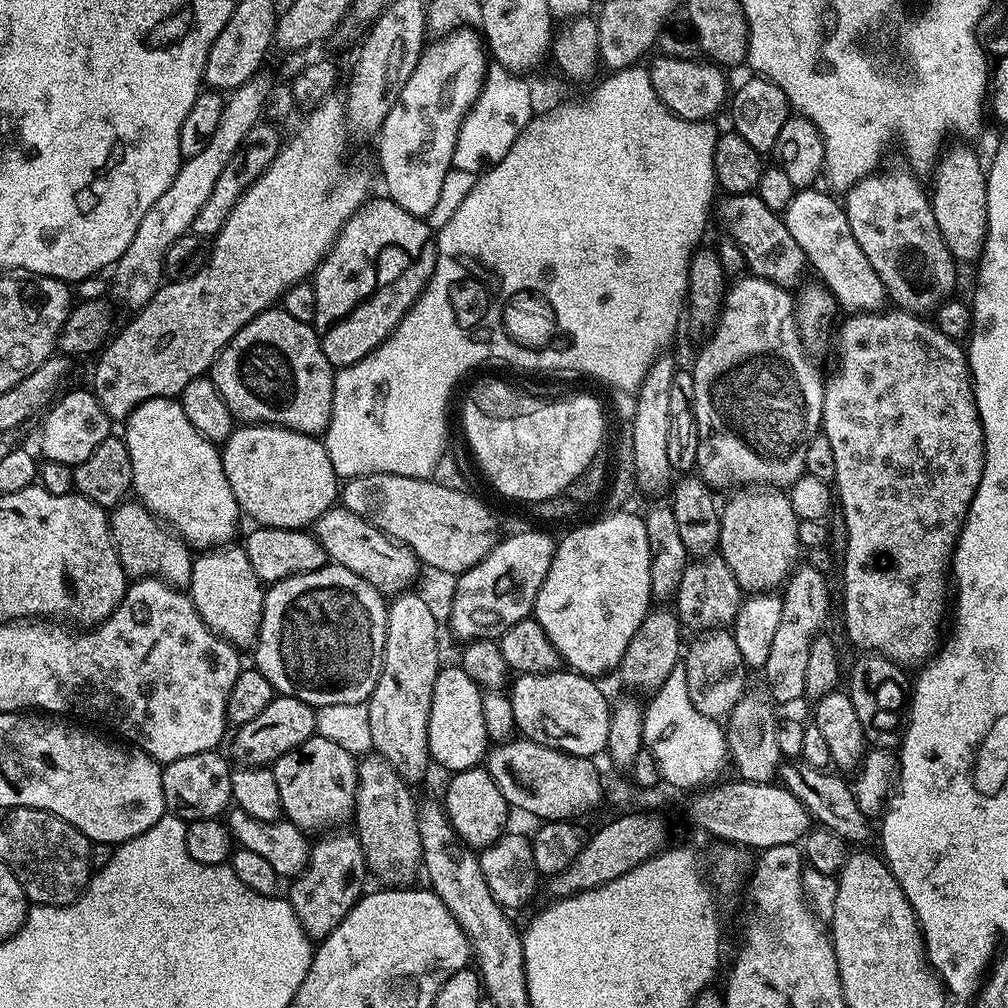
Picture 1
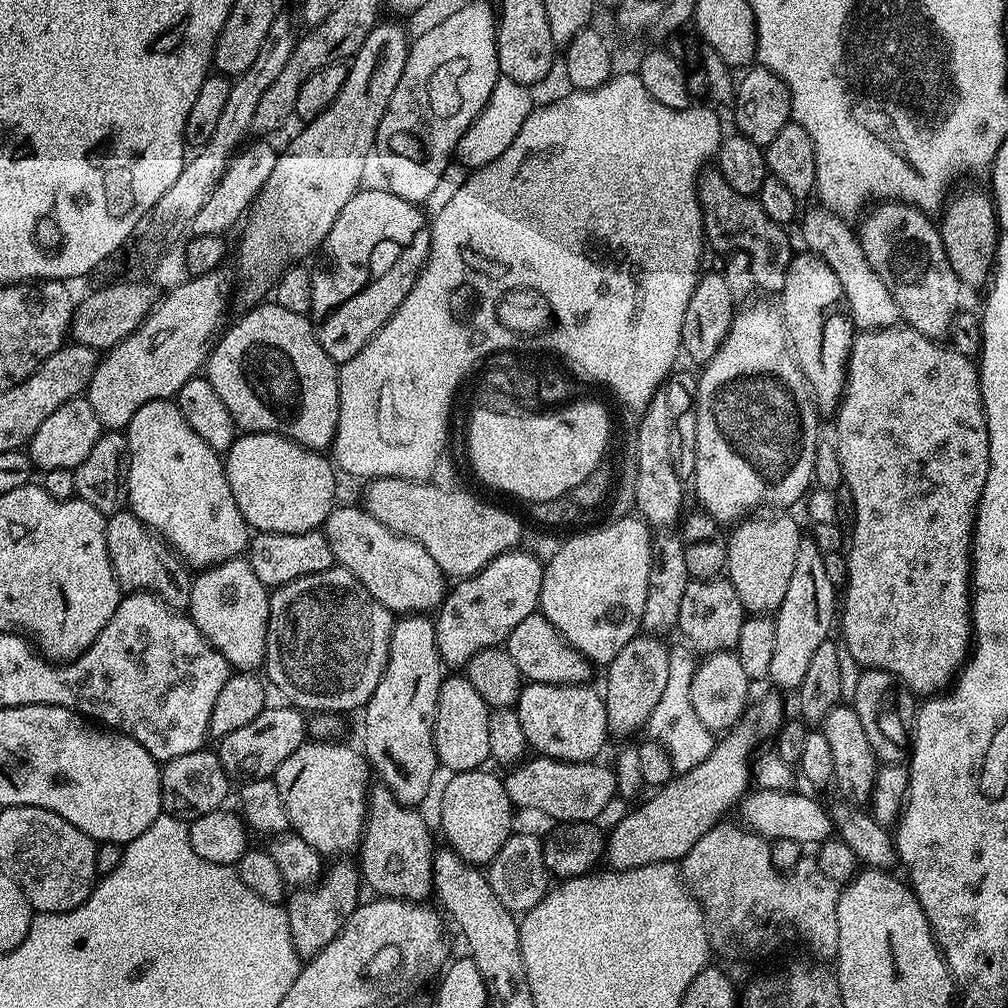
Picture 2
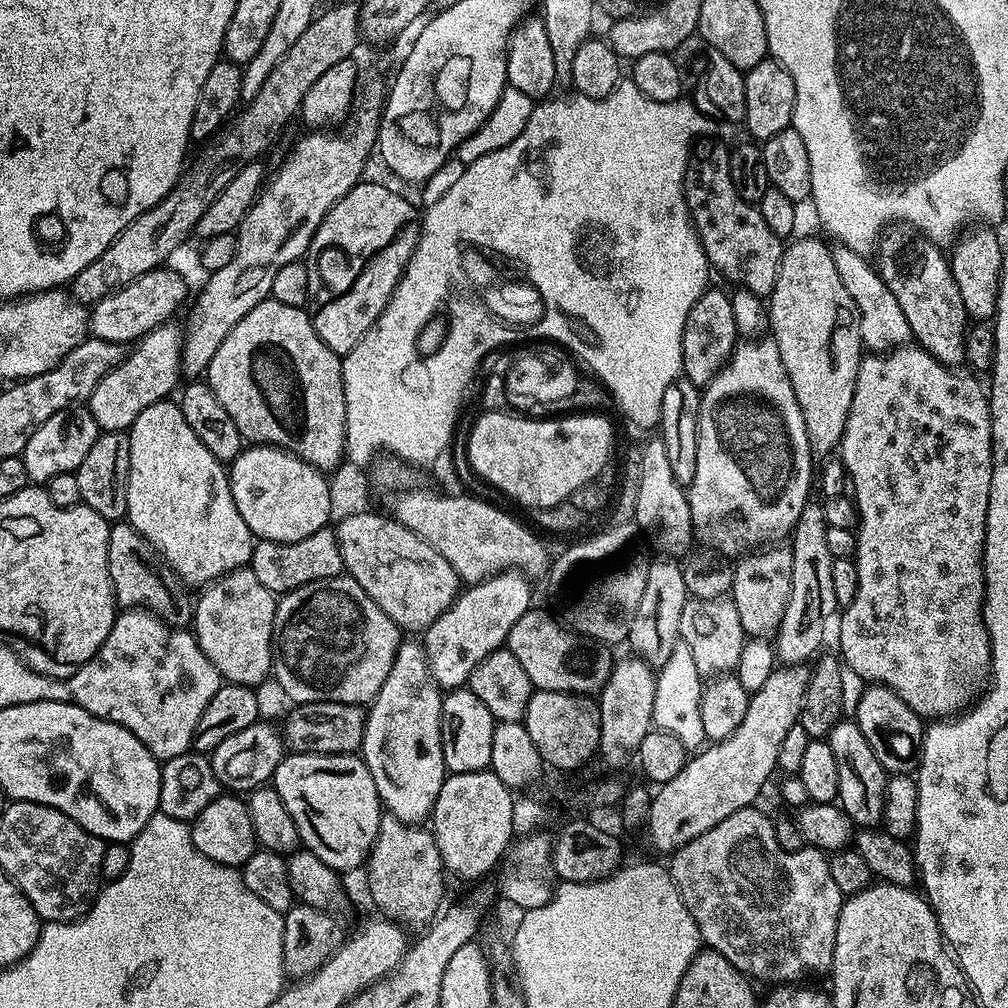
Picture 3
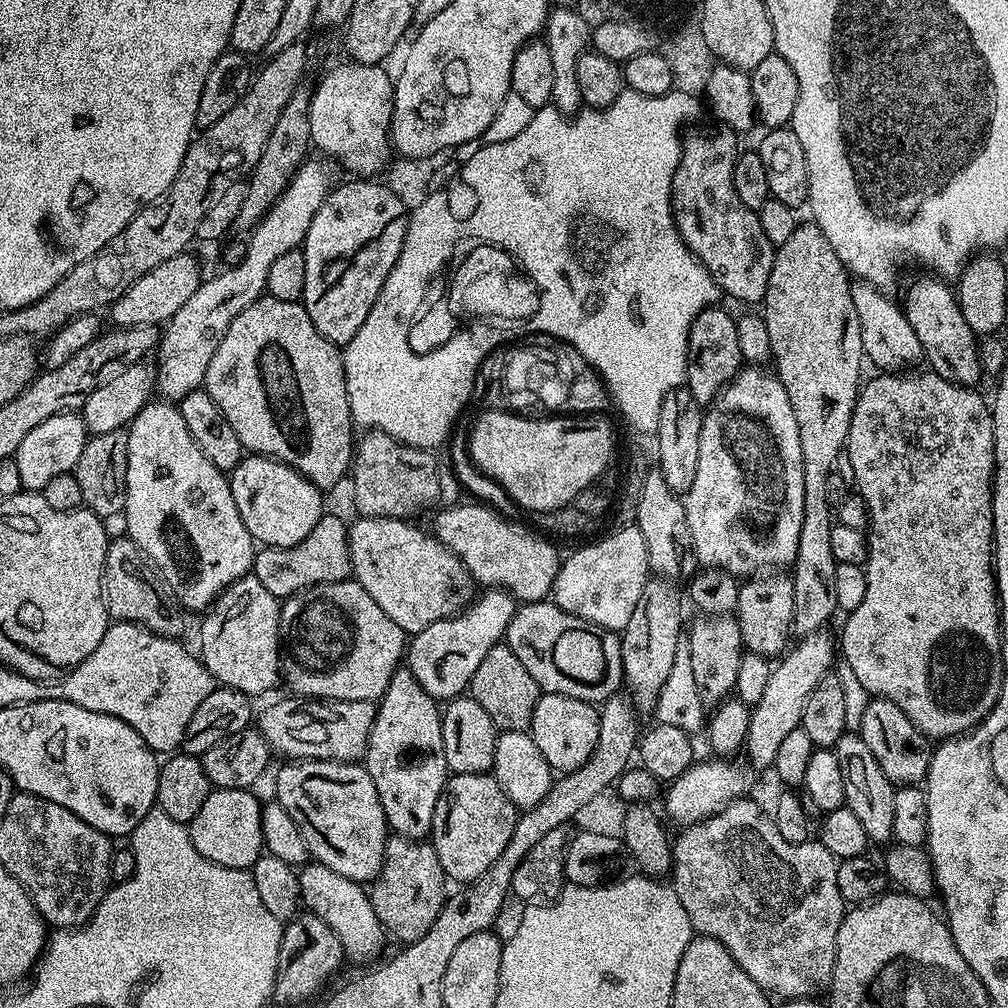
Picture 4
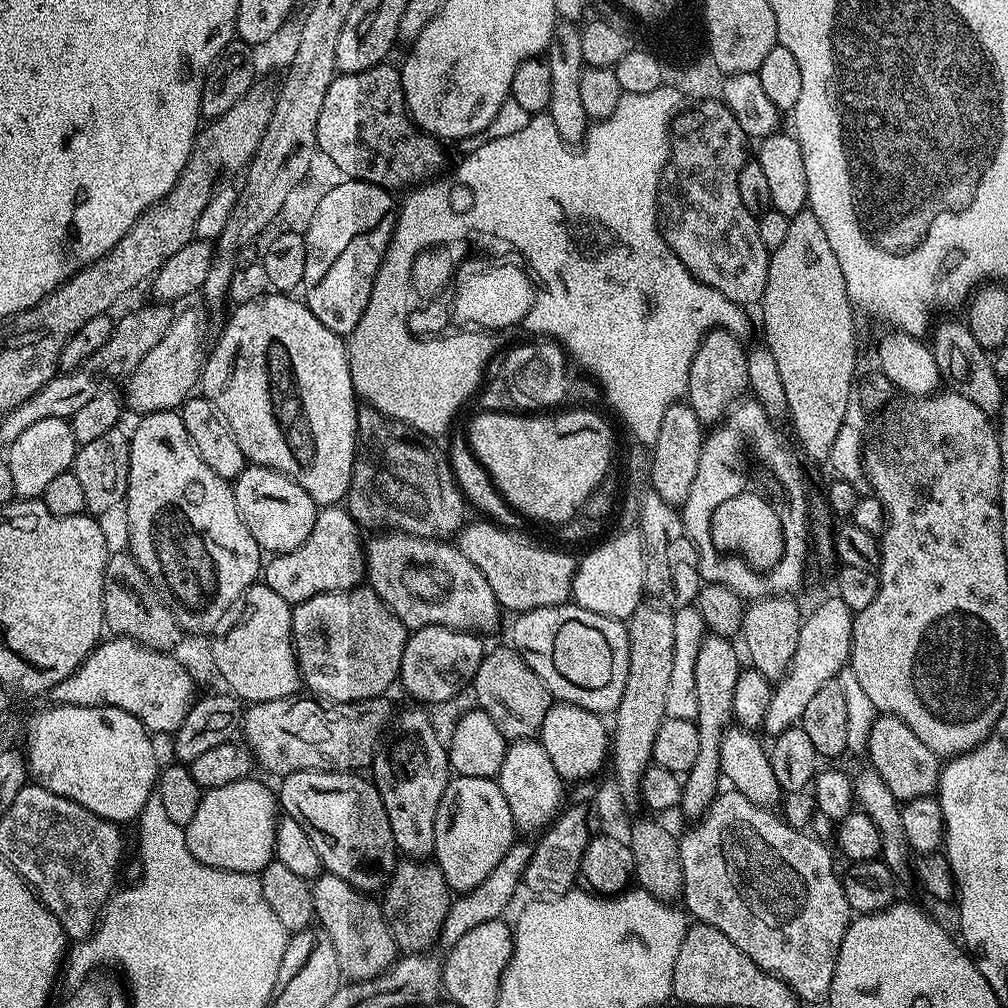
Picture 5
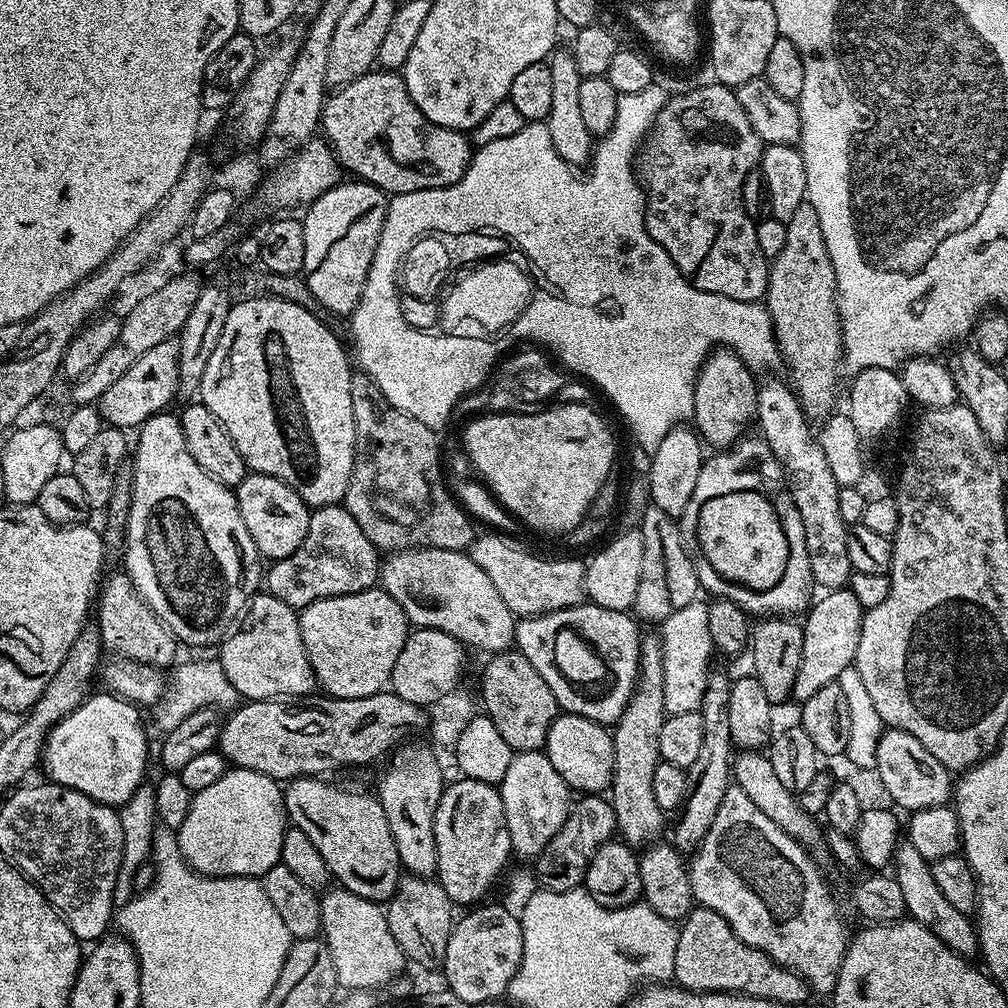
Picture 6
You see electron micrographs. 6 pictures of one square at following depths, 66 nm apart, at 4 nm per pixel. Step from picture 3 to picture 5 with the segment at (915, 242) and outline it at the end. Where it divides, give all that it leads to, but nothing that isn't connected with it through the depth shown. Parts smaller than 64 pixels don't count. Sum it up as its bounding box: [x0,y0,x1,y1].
[930,320,1005,413]

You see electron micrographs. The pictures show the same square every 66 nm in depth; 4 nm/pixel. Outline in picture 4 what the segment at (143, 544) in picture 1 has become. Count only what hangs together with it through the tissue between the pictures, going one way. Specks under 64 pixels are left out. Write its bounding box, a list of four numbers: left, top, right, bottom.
[104,535,185,637]

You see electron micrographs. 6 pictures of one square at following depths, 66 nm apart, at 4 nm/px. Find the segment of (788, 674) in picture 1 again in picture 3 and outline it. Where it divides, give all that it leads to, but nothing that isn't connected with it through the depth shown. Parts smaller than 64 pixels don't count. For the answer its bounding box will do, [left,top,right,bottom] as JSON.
[774,503,837,665]

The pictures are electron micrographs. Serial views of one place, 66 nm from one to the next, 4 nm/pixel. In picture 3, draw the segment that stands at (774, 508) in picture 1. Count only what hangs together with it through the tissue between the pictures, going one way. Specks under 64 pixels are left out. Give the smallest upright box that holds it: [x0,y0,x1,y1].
[730,546,791,637]

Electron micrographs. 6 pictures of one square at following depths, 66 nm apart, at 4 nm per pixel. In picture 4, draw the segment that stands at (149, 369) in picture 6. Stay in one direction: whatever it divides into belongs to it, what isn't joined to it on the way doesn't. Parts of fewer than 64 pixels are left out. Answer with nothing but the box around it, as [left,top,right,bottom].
[154,159,330,402]

